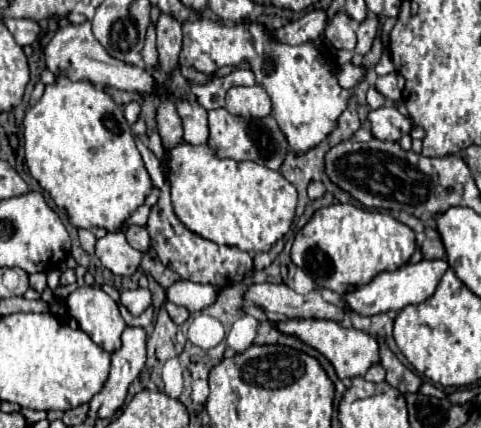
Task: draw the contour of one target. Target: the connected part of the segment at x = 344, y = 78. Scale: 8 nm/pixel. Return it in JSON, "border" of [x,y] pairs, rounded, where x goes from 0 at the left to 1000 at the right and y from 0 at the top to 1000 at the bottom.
{"border":[[[723,145],[723,150],[703,154],[703,173],[699,173],[699,182],[703,182],[703,196],[707,196],[711,206],[728,210],[728,206],[736,206],[736,201],[757,182],[757,173],[761,173],[757,159],[736,154],[736,150]]]}

